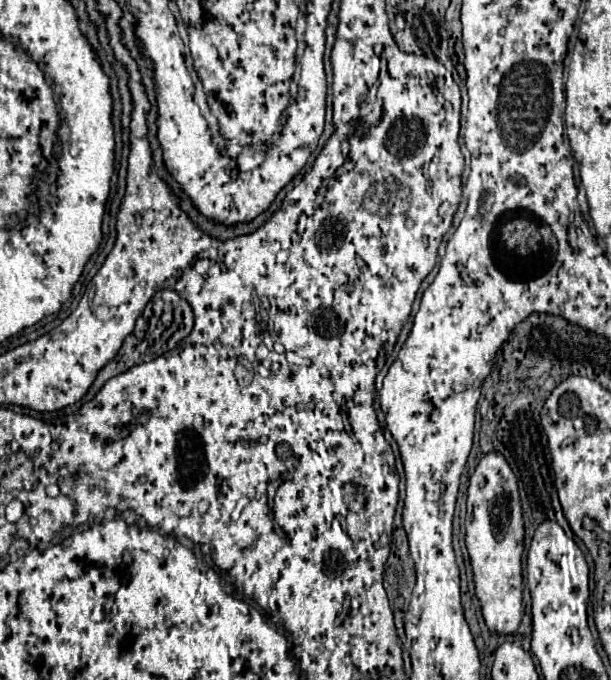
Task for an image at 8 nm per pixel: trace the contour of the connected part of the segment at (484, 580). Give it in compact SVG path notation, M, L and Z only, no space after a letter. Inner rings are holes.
M488 453L480 459L468 487L466 511L466 547L474 571L476 597L482 605L482 617L490 631L500 635L516 633L522 621L522 551L524 551L524 519L520 511L518 483L498 453Z

